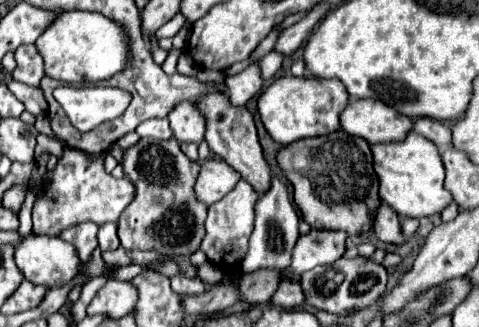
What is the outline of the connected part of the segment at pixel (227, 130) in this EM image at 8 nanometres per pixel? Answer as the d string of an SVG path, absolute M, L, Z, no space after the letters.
M212 92L208 96L202 96L194 106L200 110L200 114L206 120L204 138L210 150L216 152L236 172L240 172L240 176L248 184L252 184L254 190L258 190L260 194L266 192L270 186L270 168L264 160L262 146L258 142L258 132L256 132L256 122L252 112L248 112L246 106L232 106L228 92Z

